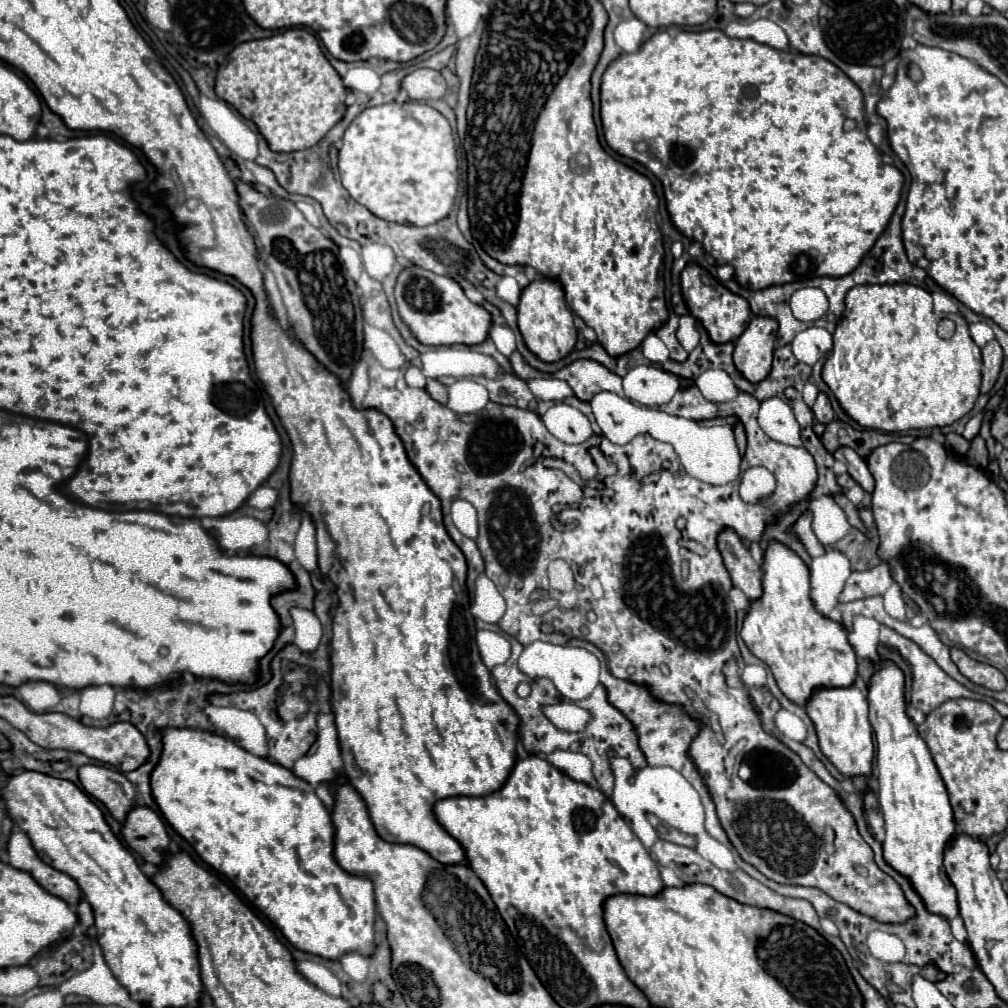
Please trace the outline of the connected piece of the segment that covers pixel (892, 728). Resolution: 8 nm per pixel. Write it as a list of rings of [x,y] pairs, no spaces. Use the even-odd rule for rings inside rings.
[[[879,659],[879,663],[873,667],[873,675],[869,679],[867,701],[869,701],[871,727],[873,727],[875,739],[877,739],[877,771],[879,771],[877,773],[877,799],[881,803],[881,811],[885,817],[885,831],[887,831],[885,841],[883,841],[885,861],[893,869],[897,869],[901,875],[911,879],[913,887],[923,897],[923,901],[931,913],[953,919],[959,913],[957,893],[943,869],[943,851],[945,851],[949,839],[957,833],[955,817],[953,817],[953,811],[949,805],[949,795],[947,795],[945,783],[933,763],[933,757],[925,745],[925,741],[919,737],[917,725],[907,715],[905,675],[893,661]]]

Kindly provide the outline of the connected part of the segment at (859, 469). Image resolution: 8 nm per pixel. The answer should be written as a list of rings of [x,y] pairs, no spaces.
[[[843,447],[843,449],[837,449],[835,453],[833,453],[833,457],[837,459],[837,461],[841,461],[841,463],[845,463],[847,465],[847,471],[849,471],[849,475],[865,489],[865,491],[873,491],[873,477],[871,477],[871,473],[869,473],[869,469],[867,469],[867,463],[865,463],[865,459],[863,457],[859,457],[853,449],[847,449],[847,447]]]

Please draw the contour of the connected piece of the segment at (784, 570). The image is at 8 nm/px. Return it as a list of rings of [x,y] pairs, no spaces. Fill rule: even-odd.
[[[769,541],[763,555],[761,597],[751,601],[743,619],[741,637],[749,651],[767,663],[779,689],[799,705],[805,705],[817,685],[849,687],[855,683],[857,659],[849,645],[847,629],[821,615],[809,595],[809,569],[803,559],[779,541]]]

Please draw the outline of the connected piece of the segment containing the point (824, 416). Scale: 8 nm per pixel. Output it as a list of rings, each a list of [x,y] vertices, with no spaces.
[[[825,393],[817,395],[817,401],[813,405],[813,415],[823,425],[827,425],[827,423],[833,421],[833,407],[831,407],[831,403],[829,403],[829,399],[827,399]]]

